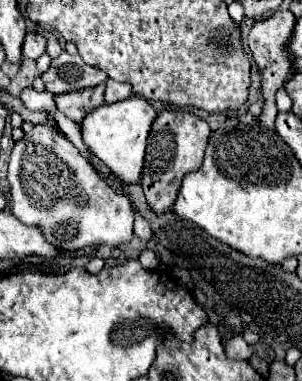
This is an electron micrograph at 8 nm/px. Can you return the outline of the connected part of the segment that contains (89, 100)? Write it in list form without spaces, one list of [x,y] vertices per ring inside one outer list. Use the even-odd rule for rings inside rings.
[[[105,84],[95,86],[95,88],[85,88],[79,92],[55,96],[55,102],[57,102],[57,108],[67,118],[71,118],[73,122],[79,124],[83,120],[83,116],[87,116],[89,112],[103,106],[103,90],[105,90]]]

